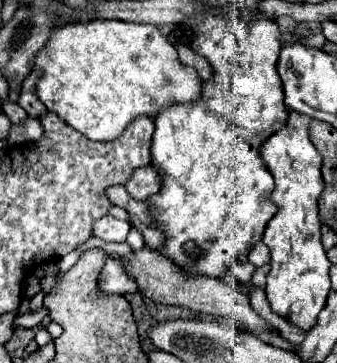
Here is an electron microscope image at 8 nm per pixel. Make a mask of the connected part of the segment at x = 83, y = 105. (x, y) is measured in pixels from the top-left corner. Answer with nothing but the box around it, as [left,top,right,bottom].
[33,20,201,140]

